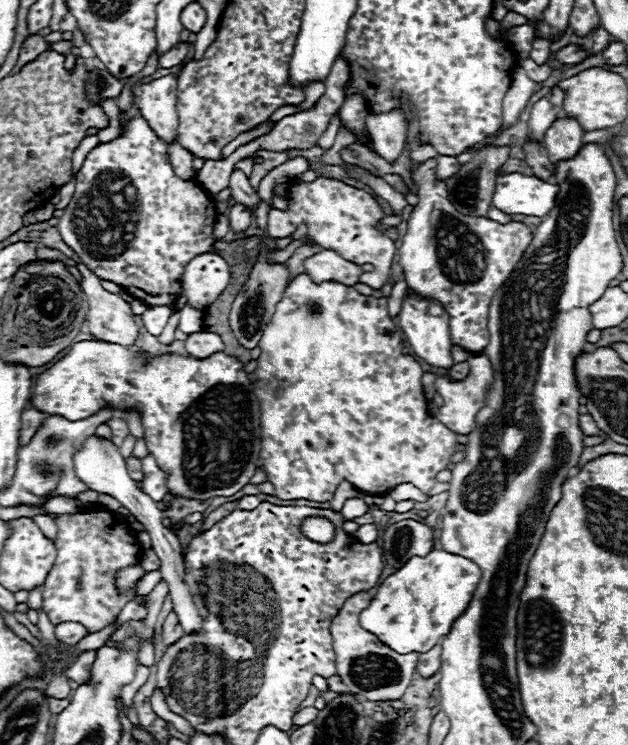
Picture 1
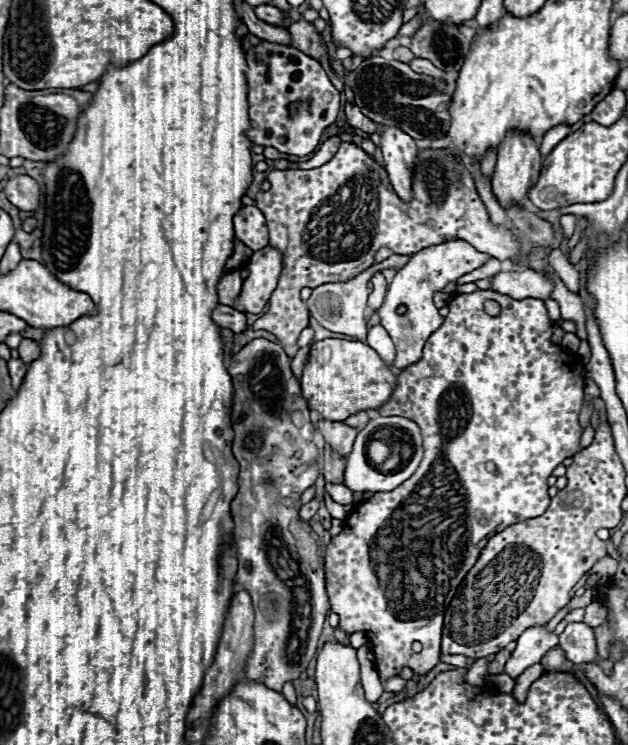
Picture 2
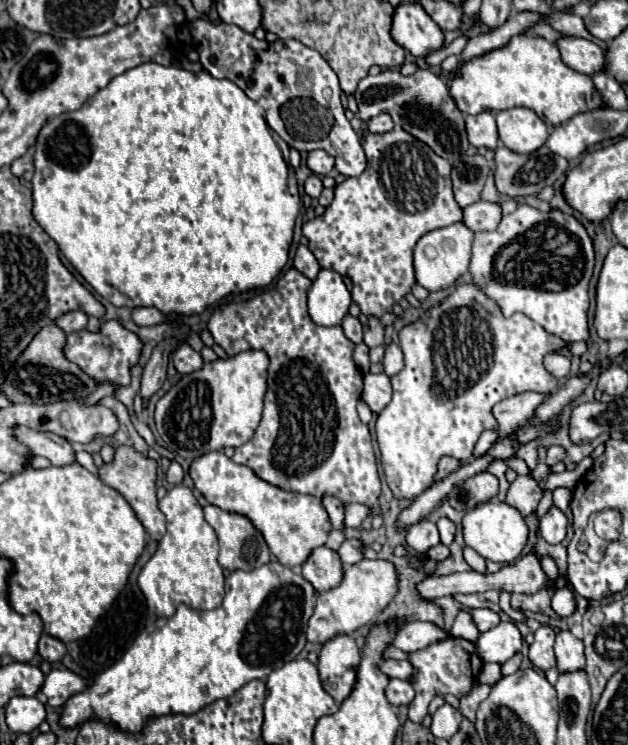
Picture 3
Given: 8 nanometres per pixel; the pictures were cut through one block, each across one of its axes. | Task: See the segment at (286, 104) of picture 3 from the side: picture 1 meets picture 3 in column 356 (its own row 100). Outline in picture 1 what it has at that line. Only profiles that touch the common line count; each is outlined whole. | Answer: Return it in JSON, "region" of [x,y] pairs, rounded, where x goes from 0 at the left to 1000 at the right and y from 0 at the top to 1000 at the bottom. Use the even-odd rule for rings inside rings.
{"region":[[[268,99],[252,105],[242,113],[226,115],[217,123],[213,140],[223,142],[245,142],[245,145],[223,145],[226,156],[236,158],[236,166],[255,180],[258,188],[277,188],[280,185],[280,99]]]}

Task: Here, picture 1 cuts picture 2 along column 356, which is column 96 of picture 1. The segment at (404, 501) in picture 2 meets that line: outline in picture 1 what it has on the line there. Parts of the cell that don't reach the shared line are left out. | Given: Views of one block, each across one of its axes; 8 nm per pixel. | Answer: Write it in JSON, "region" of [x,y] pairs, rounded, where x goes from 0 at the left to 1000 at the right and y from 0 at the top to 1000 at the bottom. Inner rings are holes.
{"region":[[[159,679],[118,690],[92,690],[86,701],[92,703],[92,719],[86,725],[92,744],[70,781],[67,819],[83,838],[127,835],[143,848],[156,848],[178,838],[191,819],[213,805],[217,784],[191,797],[185,789],[185,768],[223,752],[226,730],[220,722],[210,722],[204,701],[191,690]]]}

